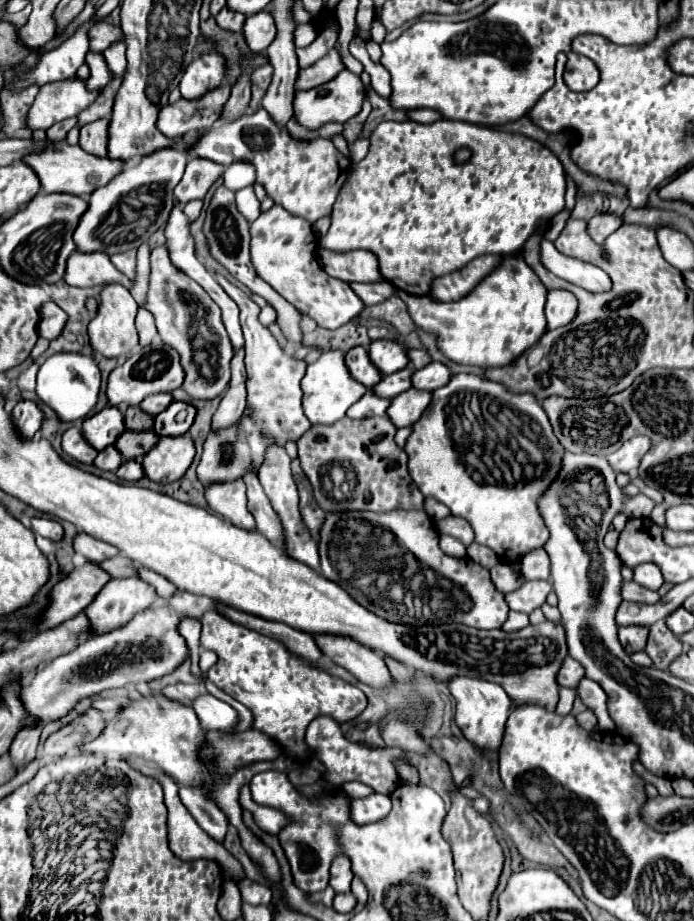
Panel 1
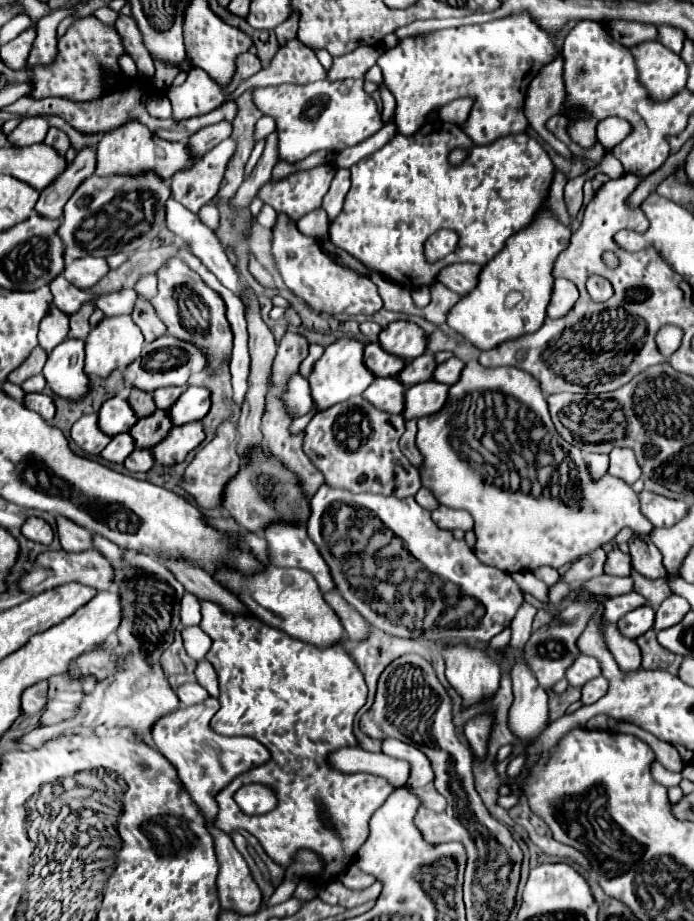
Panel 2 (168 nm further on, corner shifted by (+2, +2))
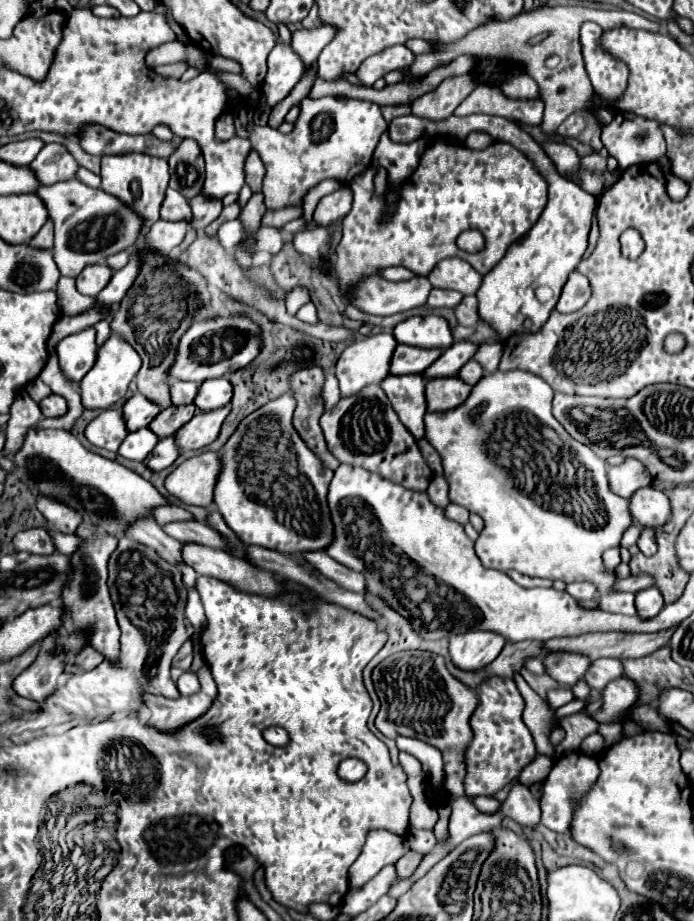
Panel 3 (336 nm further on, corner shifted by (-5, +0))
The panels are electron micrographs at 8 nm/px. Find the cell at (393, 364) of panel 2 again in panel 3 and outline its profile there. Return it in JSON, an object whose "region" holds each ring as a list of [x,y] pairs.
{"region":[[[398,345],[392,357],[392,373],[424,373],[438,357],[442,349],[420,349],[412,345]]]}

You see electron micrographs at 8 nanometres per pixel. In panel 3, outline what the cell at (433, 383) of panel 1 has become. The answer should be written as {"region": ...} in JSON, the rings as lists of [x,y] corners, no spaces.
{"region":[[[470,361],[470,363],[466,363],[466,365],[462,367],[462,371],[458,373],[458,377],[464,379],[466,383],[470,383],[470,385],[478,383],[482,375],[484,375],[484,369],[482,369],[482,365],[480,365],[478,361]]]}

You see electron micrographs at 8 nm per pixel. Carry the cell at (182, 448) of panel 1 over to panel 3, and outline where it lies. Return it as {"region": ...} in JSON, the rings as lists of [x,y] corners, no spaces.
{"region":[[[224,405],[224,407],[214,409],[214,411],[196,413],[174,435],[178,447],[180,449],[202,449],[202,447],[210,445],[218,437],[220,425],[228,413],[230,413],[230,405]]]}

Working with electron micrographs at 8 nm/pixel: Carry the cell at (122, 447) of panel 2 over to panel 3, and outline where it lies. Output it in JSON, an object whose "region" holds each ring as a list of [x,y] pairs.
{"region":[[[144,427],[144,429],[130,433],[124,439],[124,443],[120,445],[118,453],[126,459],[132,459],[132,461],[144,461],[150,455],[150,451],[156,447],[158,441],[160,439],[148,427]]]}

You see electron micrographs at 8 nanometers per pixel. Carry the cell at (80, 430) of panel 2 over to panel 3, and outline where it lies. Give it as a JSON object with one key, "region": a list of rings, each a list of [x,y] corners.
{"region":[[[108,409],[102,411],[88,427],[86,427],[86,439],[102,449],[118,451],[120,443],[124,441],[124,435],[128,435],[124,415],[120,409]]]}

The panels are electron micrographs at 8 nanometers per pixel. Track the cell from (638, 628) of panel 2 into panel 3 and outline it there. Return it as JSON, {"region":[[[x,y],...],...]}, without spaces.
{"region":[[[648,587],[636,593],[636,609],[642,619],[650,619],[658,615],[662,607],[664,607],[664,601],[662,601],[662,593],[658,591],[658,587]]]}

